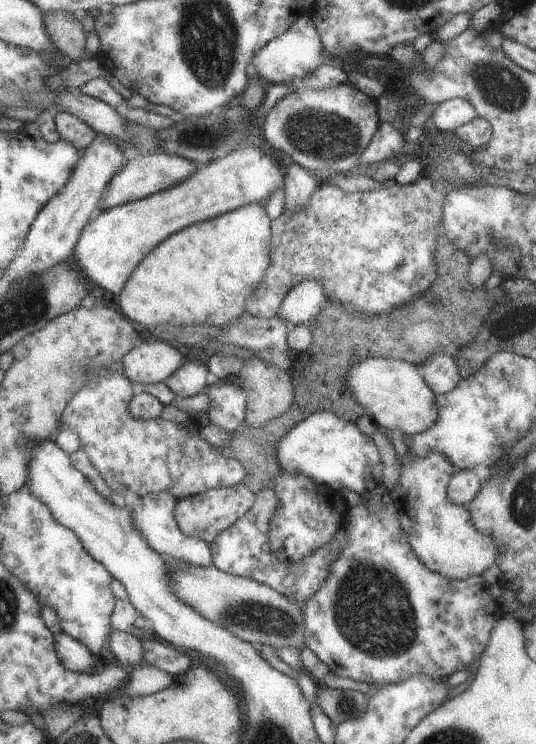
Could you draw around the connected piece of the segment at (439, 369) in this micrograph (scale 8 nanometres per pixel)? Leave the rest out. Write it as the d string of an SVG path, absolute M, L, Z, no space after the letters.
M435 354L427 356L417 366L421 380L436 396L449 392L459 384L460 376L453 355Z

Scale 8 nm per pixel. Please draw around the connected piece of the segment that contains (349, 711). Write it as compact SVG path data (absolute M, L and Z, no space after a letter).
M320 682L315 692L317 708L337 726L365 710L365 694L352 689L333 689Z

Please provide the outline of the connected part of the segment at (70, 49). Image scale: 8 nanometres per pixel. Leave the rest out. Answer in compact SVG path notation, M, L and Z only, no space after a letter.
M67 11L42 12L43 28L51 44L72 62L85 56L86 33L83 32L79 17Z

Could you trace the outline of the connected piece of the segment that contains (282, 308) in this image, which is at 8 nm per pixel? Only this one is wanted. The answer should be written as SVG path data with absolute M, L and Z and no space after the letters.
M307 278L287 292L277 308L275 318L287 322L289 328L305 324L319 312L325 302L323 284L319 284L319 280Z

